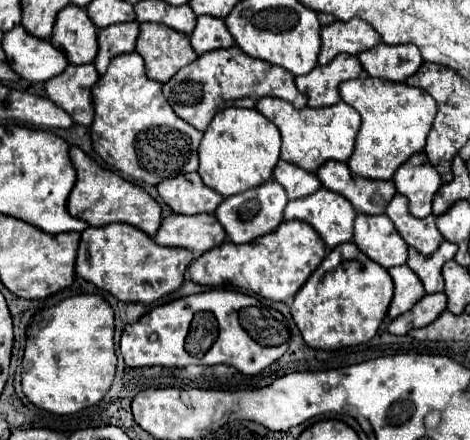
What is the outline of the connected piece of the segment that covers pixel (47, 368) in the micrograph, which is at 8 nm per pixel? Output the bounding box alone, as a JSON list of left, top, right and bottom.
[21,295,117,415]

